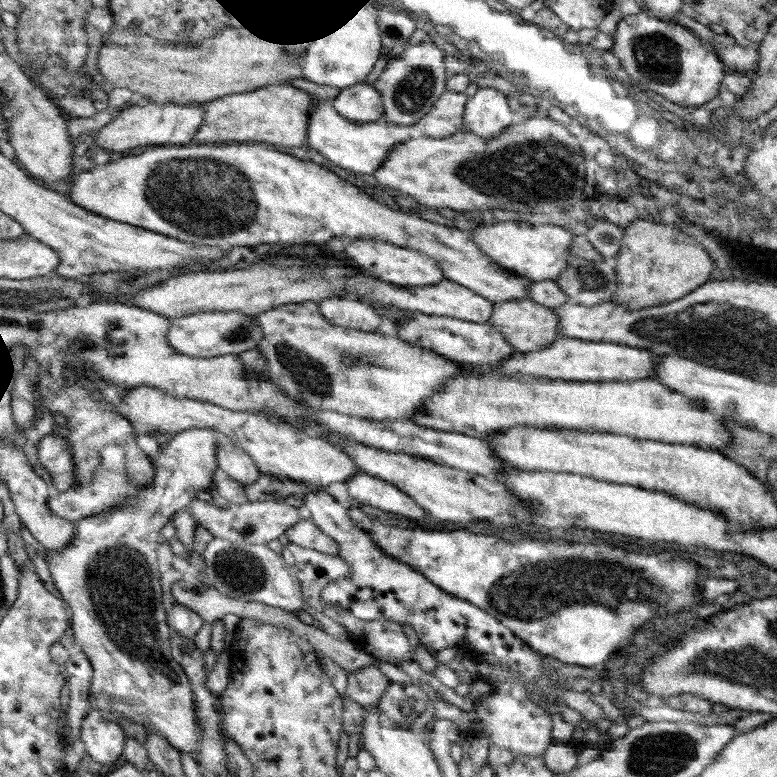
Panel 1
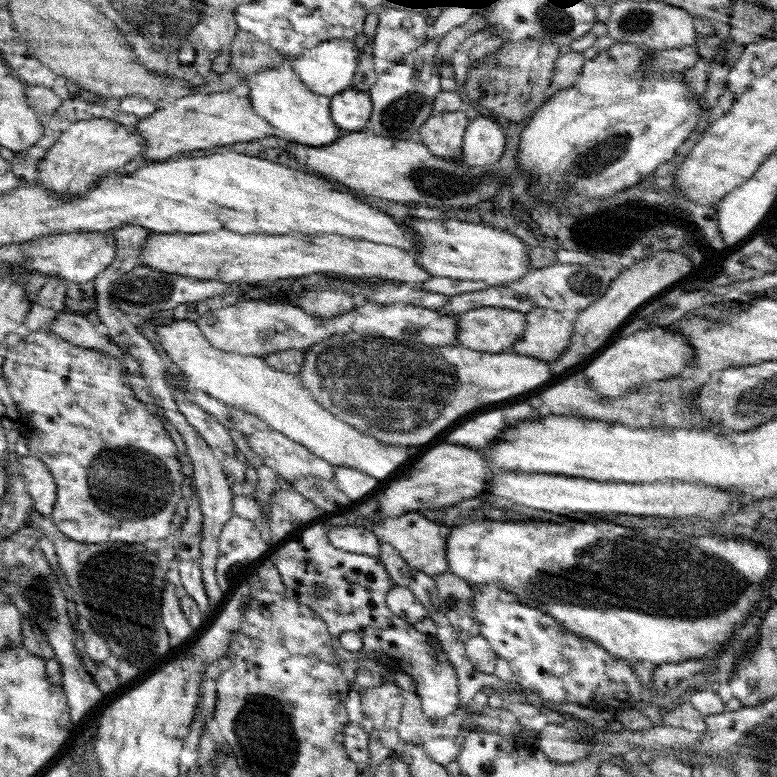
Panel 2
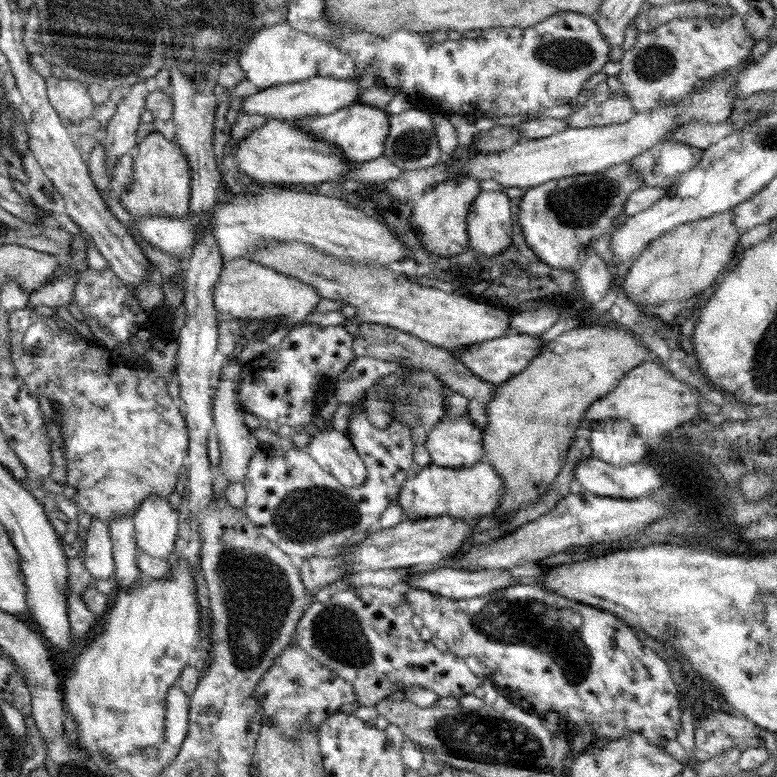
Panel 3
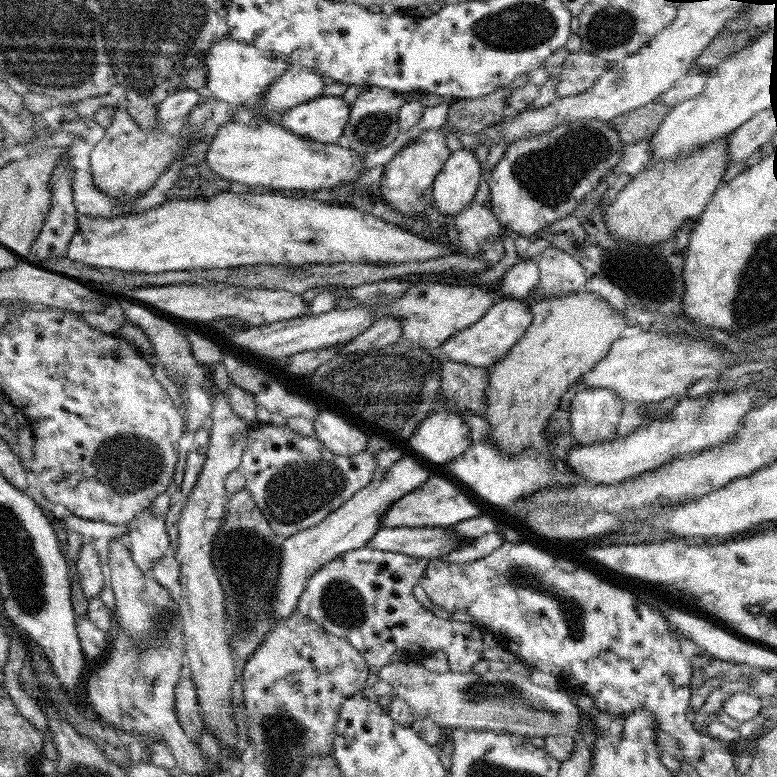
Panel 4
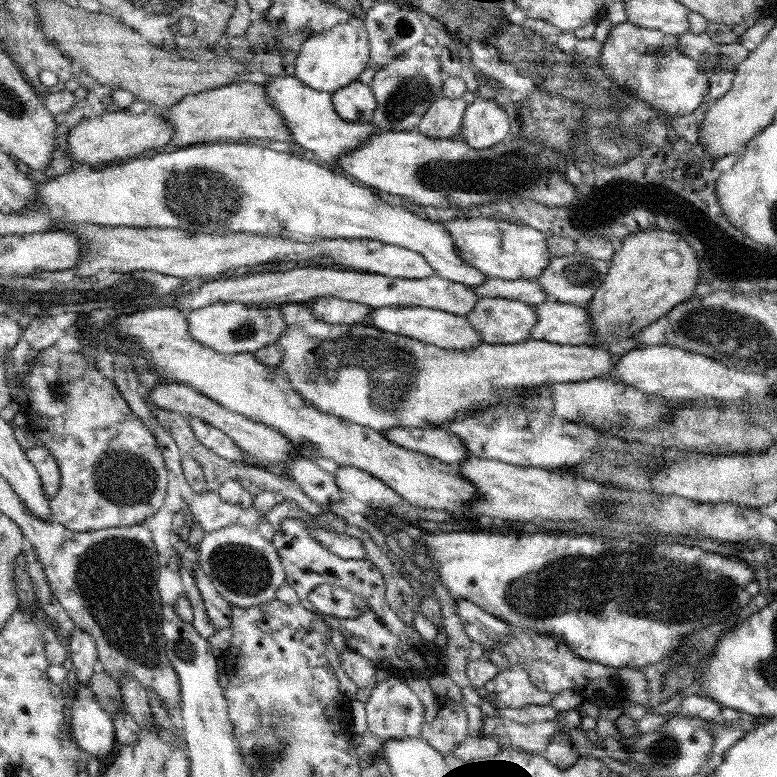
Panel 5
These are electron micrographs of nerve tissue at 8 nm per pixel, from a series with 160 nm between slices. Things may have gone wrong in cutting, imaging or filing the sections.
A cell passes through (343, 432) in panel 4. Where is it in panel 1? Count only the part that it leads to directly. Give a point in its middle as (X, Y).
(367, 490)

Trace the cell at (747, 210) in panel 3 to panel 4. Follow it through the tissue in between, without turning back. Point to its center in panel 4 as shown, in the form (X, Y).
(751, 137)

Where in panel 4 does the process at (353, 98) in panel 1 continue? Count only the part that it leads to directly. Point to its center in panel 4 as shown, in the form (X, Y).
(325, 120)

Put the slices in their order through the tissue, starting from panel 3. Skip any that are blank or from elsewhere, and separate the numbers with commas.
3, 4, 2, 5, 1

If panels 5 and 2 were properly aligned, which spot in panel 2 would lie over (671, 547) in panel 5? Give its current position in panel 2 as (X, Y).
(664, 538)

